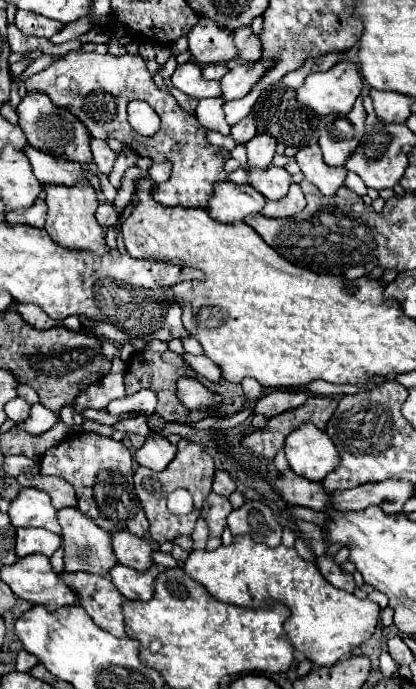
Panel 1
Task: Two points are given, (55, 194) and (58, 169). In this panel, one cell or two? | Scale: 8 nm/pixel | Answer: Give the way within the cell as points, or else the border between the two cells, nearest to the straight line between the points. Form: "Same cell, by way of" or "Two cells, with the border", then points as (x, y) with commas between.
Two cells, with the border (43, 184), (46, 184), (48, 182), (63, 185), (76, 184), (77, 182), (87, 181), (91, 183), (91, 186), (99, 194)

